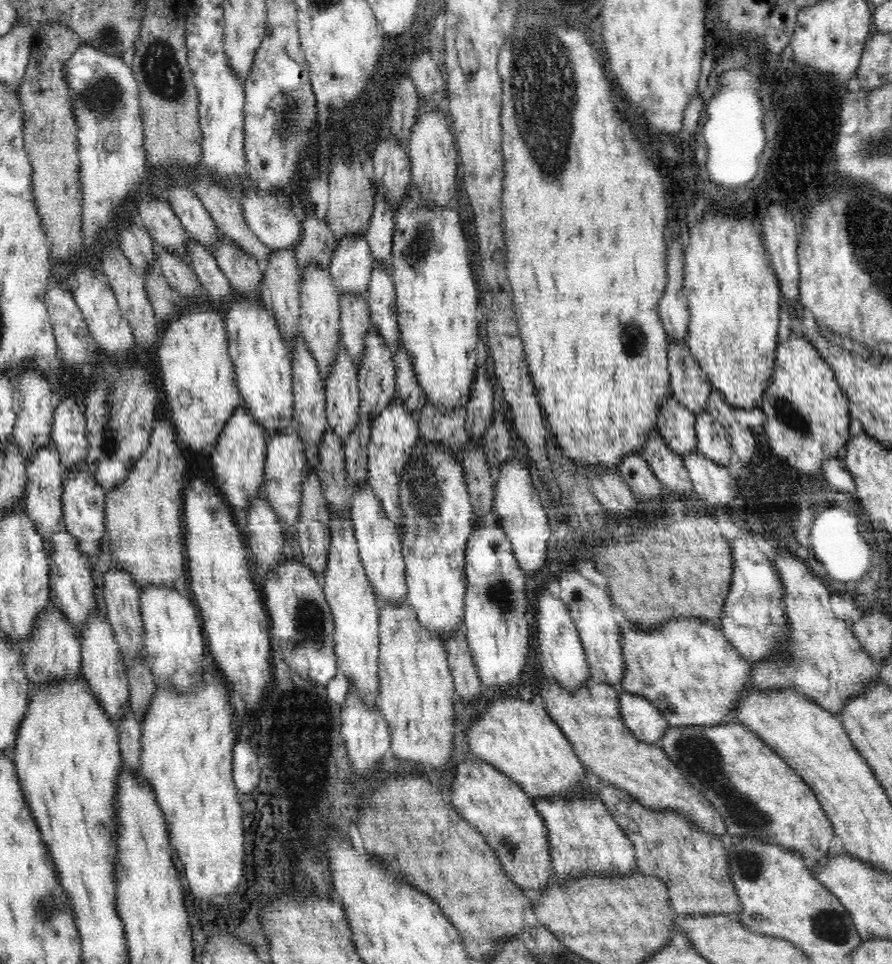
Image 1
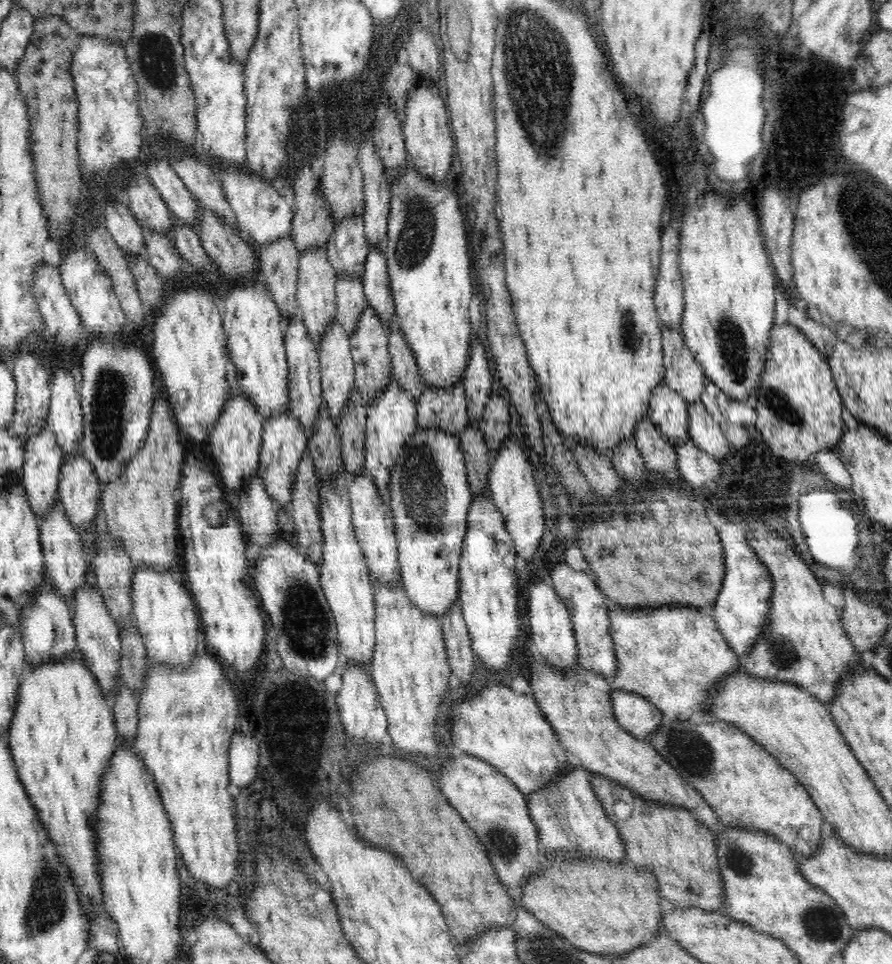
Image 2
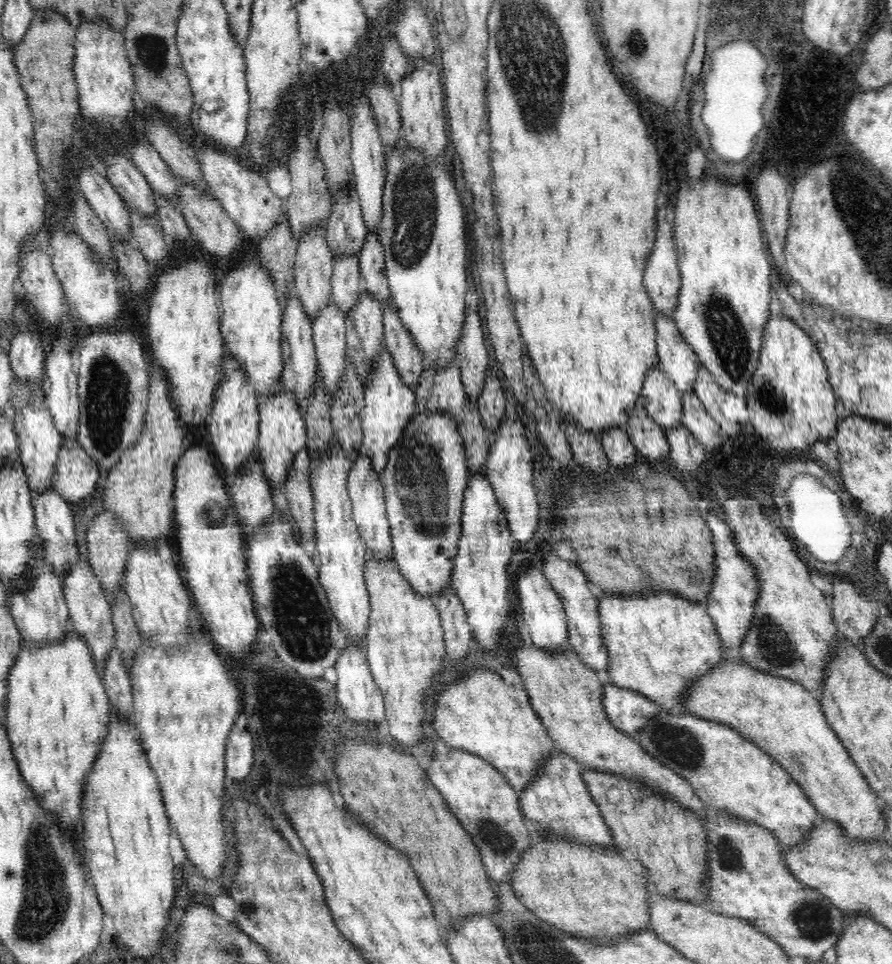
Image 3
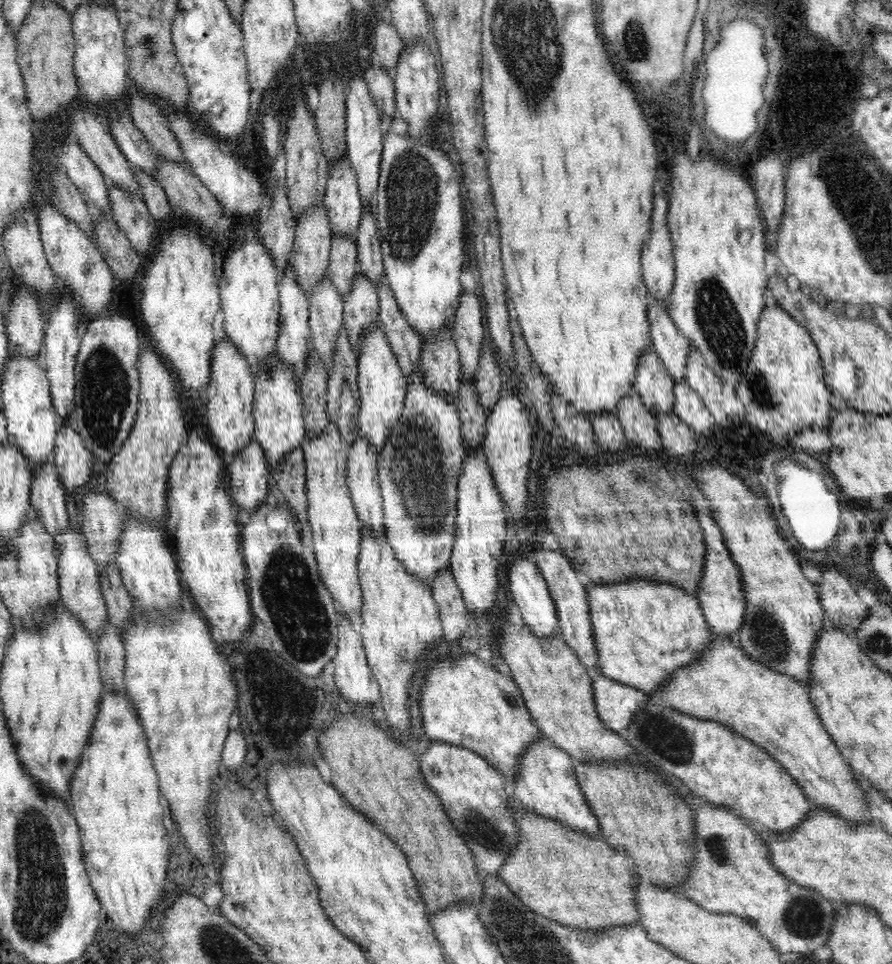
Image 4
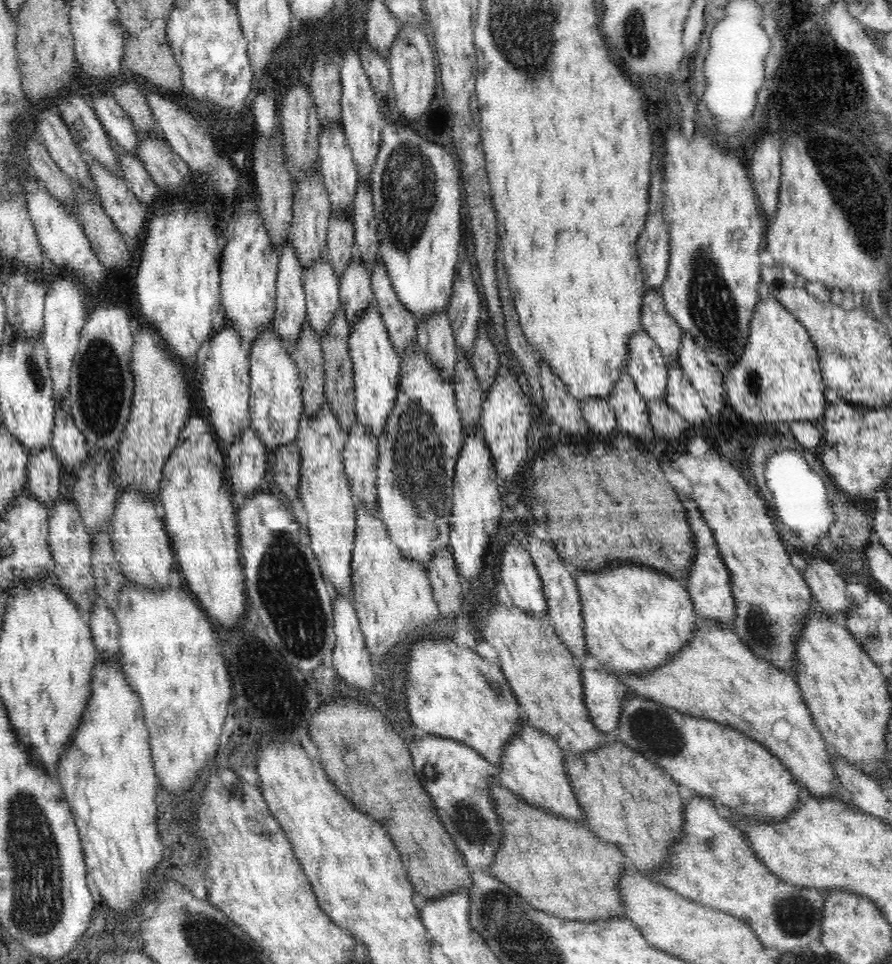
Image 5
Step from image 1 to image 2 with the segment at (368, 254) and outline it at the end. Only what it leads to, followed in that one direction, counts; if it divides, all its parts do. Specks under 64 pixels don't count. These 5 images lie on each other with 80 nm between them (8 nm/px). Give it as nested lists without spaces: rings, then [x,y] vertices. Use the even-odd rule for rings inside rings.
[[[360,215],[346,217],[333,225],[334,232],[327,242],[327,253],[336,276],[363,275],[364,263],[371,244],[366,237]]]

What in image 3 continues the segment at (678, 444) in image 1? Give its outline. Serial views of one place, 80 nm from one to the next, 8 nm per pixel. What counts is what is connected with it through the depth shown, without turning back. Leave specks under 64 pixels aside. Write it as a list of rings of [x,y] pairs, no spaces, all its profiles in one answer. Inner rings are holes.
[[[656,366],[648,378],[644,378],[644,390],[640,404],[664,430],[682,424],[682,394],[670,378]]]

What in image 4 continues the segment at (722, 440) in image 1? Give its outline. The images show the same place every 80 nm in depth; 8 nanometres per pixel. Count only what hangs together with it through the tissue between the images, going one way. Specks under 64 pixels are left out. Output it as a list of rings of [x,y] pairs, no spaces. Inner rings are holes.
[[[688,380],[674,384],[673,413],[679,416],[698,437],[712,436],[716,425],[715,418],[703,404],[702,398],[699,398],[689,386]]]

